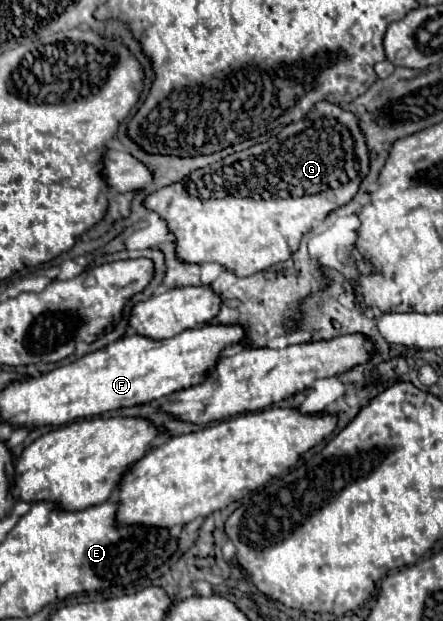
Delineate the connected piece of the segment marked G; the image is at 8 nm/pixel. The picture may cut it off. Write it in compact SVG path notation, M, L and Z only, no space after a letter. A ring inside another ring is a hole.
M323 100L303 120L285 126L271 140L149 194L145 206L167 220L169 230L177 236L181 260L219 262L237 276L251 276L291 258L301 238L317 222L349 204L367 178L369 162L359 118Z

